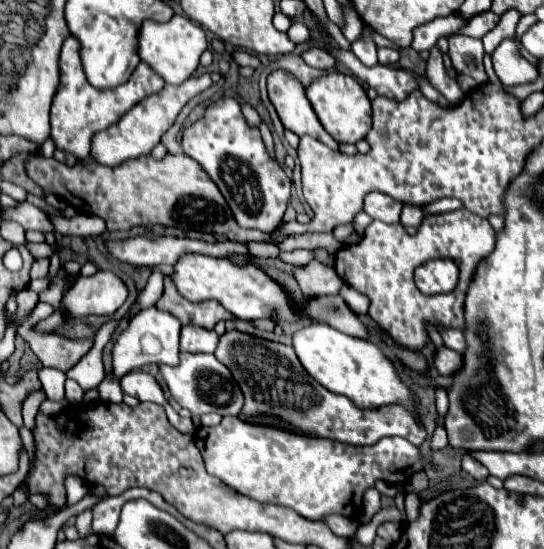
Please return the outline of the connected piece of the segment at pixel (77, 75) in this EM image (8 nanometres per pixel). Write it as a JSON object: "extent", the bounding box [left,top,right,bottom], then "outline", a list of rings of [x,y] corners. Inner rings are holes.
{"extent":[51,36,165,160],"outline":[[[69,36],[63,42],[61,54],[59,54],[59,86],[51,104],[51,138],[55,140],[55,146],[59,150],[71,152],[79,160],[83,160],[89,156],[91,138],[97,132],[115,124],[129,108],[133,108],[143,98],[157,94],[165,86],[165,82],[149,64],[141,62],[123,86],[119,86],[117,90],[113,88],[99,90],[87,82],[87,76],[81,66],[79,50],[81,50],[81,44],[75,36]]]}

